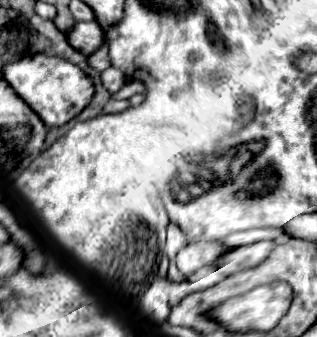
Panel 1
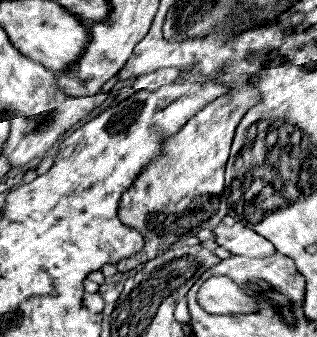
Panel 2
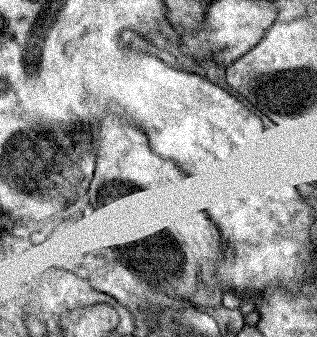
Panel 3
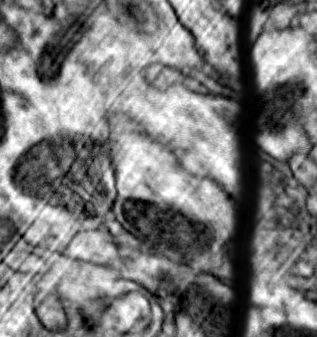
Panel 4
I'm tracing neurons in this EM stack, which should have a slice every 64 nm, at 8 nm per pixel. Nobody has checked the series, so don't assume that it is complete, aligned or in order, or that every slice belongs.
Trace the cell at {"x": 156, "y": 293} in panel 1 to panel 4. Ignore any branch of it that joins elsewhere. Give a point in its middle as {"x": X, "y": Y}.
{"x": 211, "y": 327}

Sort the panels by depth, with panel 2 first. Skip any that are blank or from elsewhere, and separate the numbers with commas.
2, 4, 3, 1

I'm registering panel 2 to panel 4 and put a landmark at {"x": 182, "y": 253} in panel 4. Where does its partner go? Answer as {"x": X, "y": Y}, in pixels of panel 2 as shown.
{"x": 172, "y": 241}

